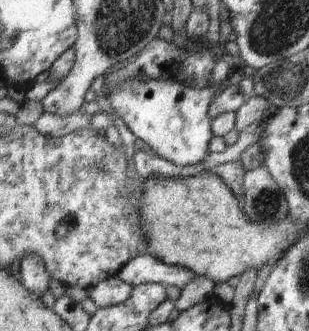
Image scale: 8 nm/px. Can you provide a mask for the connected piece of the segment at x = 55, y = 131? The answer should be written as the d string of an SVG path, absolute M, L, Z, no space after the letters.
M76 111L67 117L57 117L43 112L35 127L45 137L59 137L76 129L91 129L91 115Z

